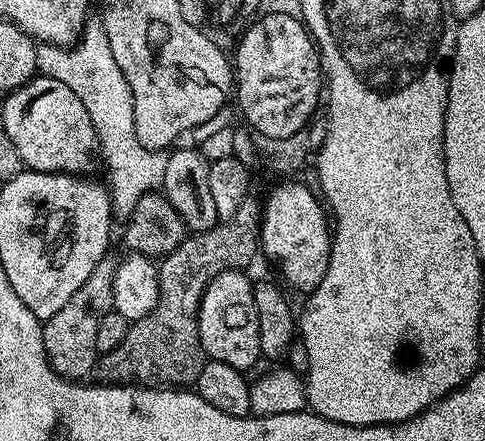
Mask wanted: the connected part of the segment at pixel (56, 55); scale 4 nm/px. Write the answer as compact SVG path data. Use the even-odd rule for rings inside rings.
M86 22L85 30L80 39L72 47L56 47L53 43L41 43L37 49L37 70L40 74L51 77L55 81L63 81L79 101L87 109L91 117L91 125L95 125L97 142L100 154L105 154L105 163L109 166L109 179L107 190L111 196L114 212L118 216L128 217L143 201L145 195L154 194L161 187L163 177L167 173L168 154L165 151L149 151L143 145L139 145L139 137L135 137L135 117L133 116L133 98L131 97L131 85L127 85L127 77L119 65L115 65L115 57L111 53L111 45L107 41L107 33L100 22Z

